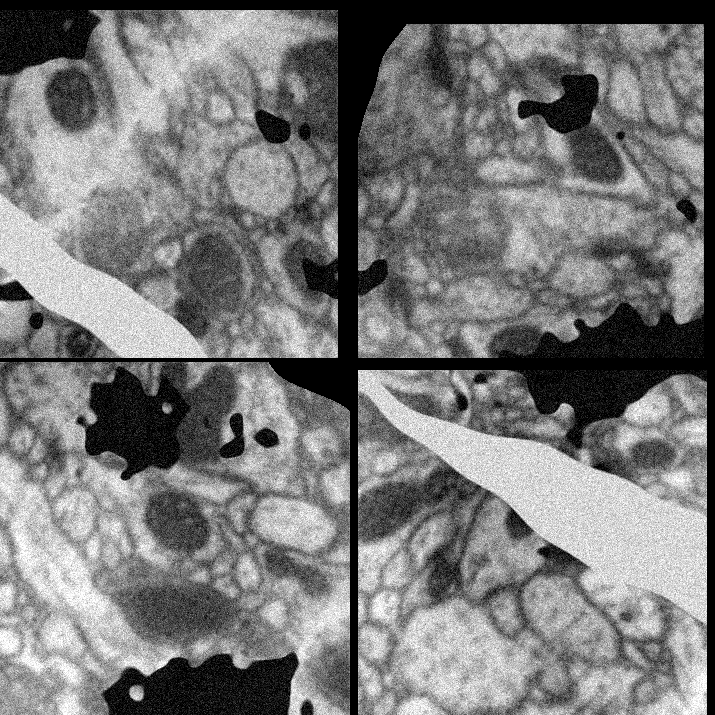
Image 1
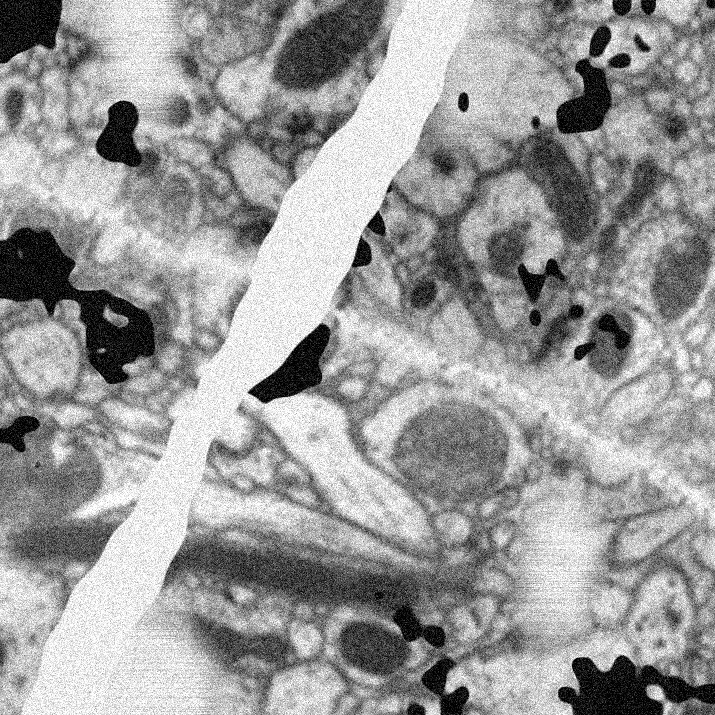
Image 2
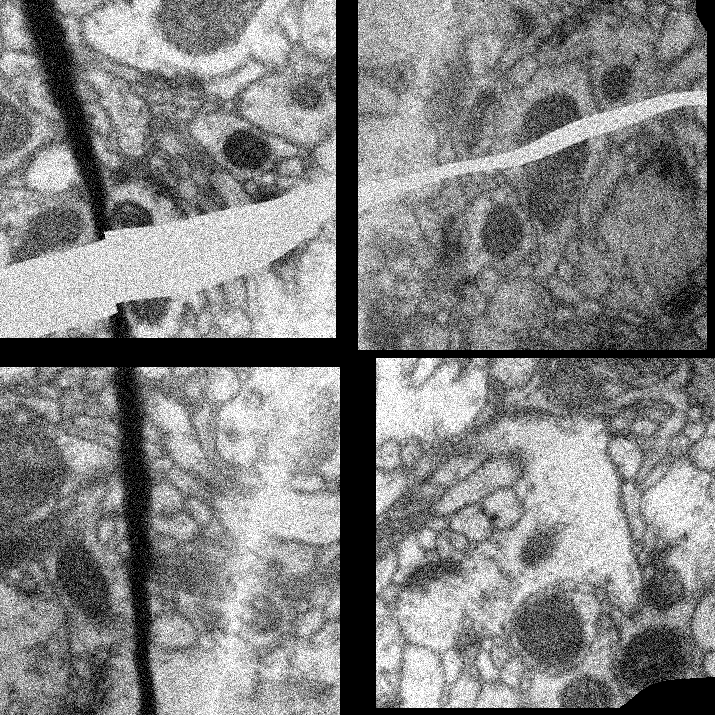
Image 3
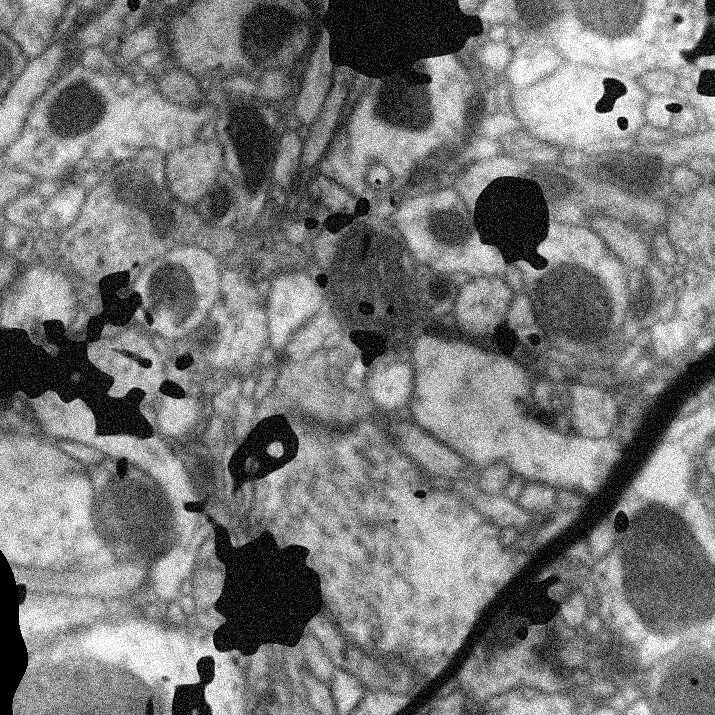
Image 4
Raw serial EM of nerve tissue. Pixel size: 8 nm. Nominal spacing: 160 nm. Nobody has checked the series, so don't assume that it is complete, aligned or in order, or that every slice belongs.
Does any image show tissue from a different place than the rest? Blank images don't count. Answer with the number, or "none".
none

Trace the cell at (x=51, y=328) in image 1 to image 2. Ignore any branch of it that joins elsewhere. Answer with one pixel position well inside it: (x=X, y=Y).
(x=197, y=152)

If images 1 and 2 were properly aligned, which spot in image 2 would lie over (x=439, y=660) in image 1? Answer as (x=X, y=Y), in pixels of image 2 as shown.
(x=500, y=79)

